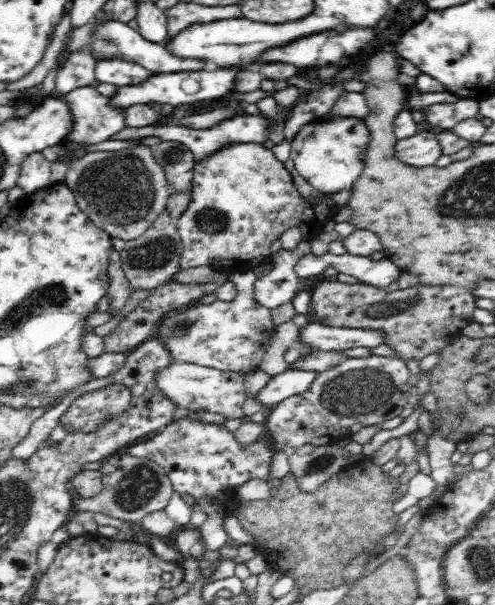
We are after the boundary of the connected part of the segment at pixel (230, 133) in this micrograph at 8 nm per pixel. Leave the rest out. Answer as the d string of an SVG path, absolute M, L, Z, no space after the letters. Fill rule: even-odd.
M303 91L302 94L297 98L297 100L289 107L284 107L277 104L277 111L275 117L268 117L264 113L242 115L236 114L228 119L224 119L219 124L212 126L206 130L192 130L191 128L186 128L185 126L170 126L166 123L159 123L156 125L148 125L140 128L127 127L118 132L116 136L110 136L110 139L114 140L130 140L134 138L148 138L148 136L154 136L154 138L160 138L164 142L179 142L183 144L192 154L195 156L197 161L202 160L206 155L211 155L213 152L220 150L220 147L227 145L231 142L243 142L243 143L254 143L260 145L268 145L270 136L273 130L273 123L284 127L284 124L290 120L292 110L296 104L302 104L306 102L306 96L310 94L310 91Z

